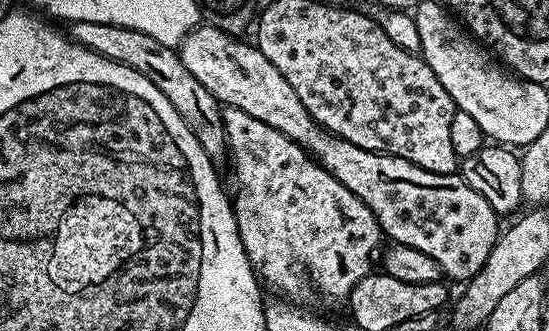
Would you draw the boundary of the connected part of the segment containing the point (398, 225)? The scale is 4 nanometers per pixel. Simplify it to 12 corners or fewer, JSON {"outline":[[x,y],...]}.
{"outline":[[197,25],[182,65],[304,148],[392,243],[467,281],[502,227],[459,174],[322,127],[260,48]]}

